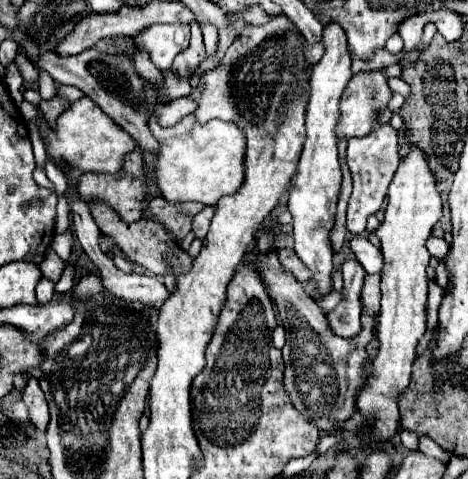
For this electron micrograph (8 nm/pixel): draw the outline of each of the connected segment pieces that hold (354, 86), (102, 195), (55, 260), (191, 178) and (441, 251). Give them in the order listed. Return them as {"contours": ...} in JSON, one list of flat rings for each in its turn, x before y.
{"contours":[[[375,69,363,75,353,75,349,85,343,91,341,97,341,119,337,125,337,137,363,137,371,133,371,129,377,125,377,117,381,115,381,109,389,105,393,97,393,89,387,83,385,69]],[[129,153,123,161,123,167,119,173,113,175,93,175,93,173,83,173,81,179,75,185,77,195,81,195,81,199,85,199,85,203,93,203,93,201,103,201,107,203,111,209,117,211,117,215,123,221,137,221,141,219,141,203,145,197,145,177,143,177,143,157,139,153]],[[49,247,49,249,47,249,47,255,45,255,43,263,41,263,41,273,43,273,43,277,49,279,49,281,53,281,53,283,57,283,59,277,61,277,61,273,63,273,63,269,65,269,65,263,63,263,63,261,57,257,57,253]],[[187,115,177,125,165,129,149,117,149,129,159,143,153,177,165,201,199,201,205,205,217,205,223,195,231,195,241,187,245,137,235,123,211,119,205,125,199,125,193,115]],[[429,237,427,239,427,249,429,249,429,253,433,255,433,257,437,257,437,259,443,259,445,255,447,255,447,251,449,251,449,245,443,241,443,239,439,239,439,237]]]}

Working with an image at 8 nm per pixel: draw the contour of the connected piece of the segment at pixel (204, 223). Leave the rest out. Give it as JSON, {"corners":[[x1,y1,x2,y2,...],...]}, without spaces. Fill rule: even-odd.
{"corners":[[205,207,201,213,197,213,197,215,193,217,193,233,195,233,197,239,205,239,213,215,215,215,215,209,213,209,213,207]]}

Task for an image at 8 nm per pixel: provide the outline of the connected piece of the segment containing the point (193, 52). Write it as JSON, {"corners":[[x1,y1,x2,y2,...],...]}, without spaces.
{"corners":[[193,21,191,23,189,47,175,57,173,71,177,71,181,77,191,75,201,65,203,59,205,59,205,47,203,47,203,39,201,39,201,27,199,27,199,23]]}

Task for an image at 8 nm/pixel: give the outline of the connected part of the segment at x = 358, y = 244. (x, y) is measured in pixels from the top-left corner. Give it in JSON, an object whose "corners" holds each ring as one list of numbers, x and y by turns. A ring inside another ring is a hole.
{"corners":[[357,235,351,239,351,249,357,257,357,261,363,265,363,269,367,273,381,273,383,267,383,259,381,259,381,249,375,247,373,243,369,243,367,237]]}

